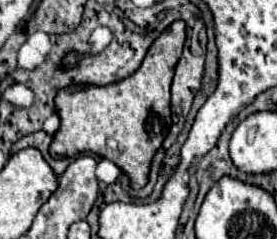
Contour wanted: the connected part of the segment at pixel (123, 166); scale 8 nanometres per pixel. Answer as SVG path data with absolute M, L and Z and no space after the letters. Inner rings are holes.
M176 20L160 34L160 38L154 40L142 60L142 66L128 78L108 86L62 88L54 98L60 128L52 138L50 156L64 158L94 152L112 160L130 178L130 186L140 190L148 180L152 156L162 146L172 124L170 80L174 76L174 64L182 54L184 40L186 24Z

